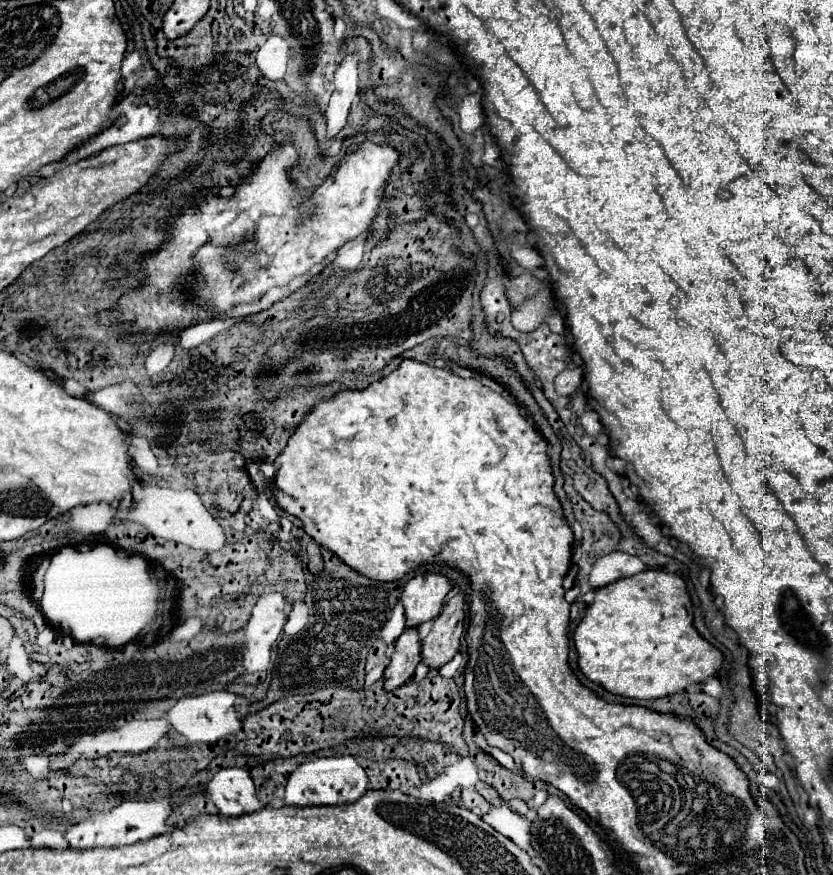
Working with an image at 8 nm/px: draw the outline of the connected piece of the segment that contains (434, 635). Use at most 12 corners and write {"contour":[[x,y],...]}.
{"contour":[[464,595],[448,601],[426,639],[422,663],[440,669],[460,649]]}

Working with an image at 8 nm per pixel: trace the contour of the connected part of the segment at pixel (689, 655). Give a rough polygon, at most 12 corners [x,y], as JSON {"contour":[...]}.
{"contour":[[648,569],[596,589],[578,669],[660,699],[722,653],[692,625],[686,583]]}

